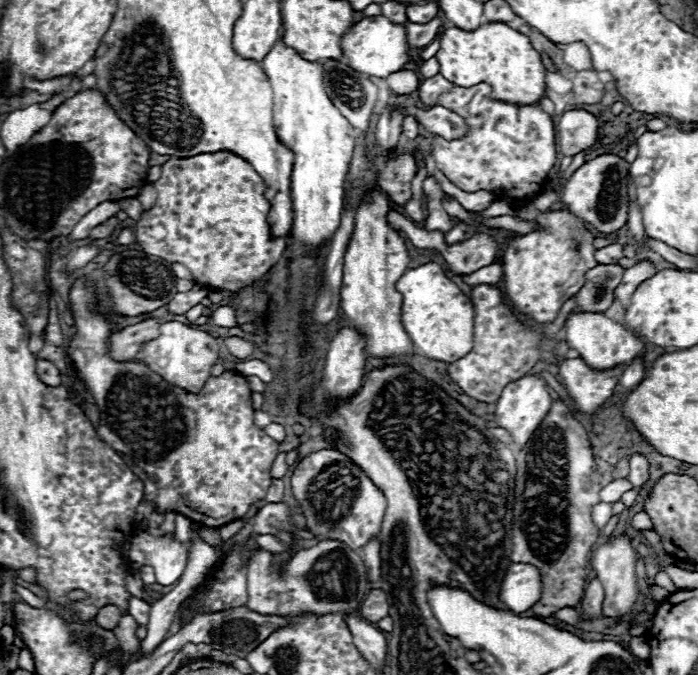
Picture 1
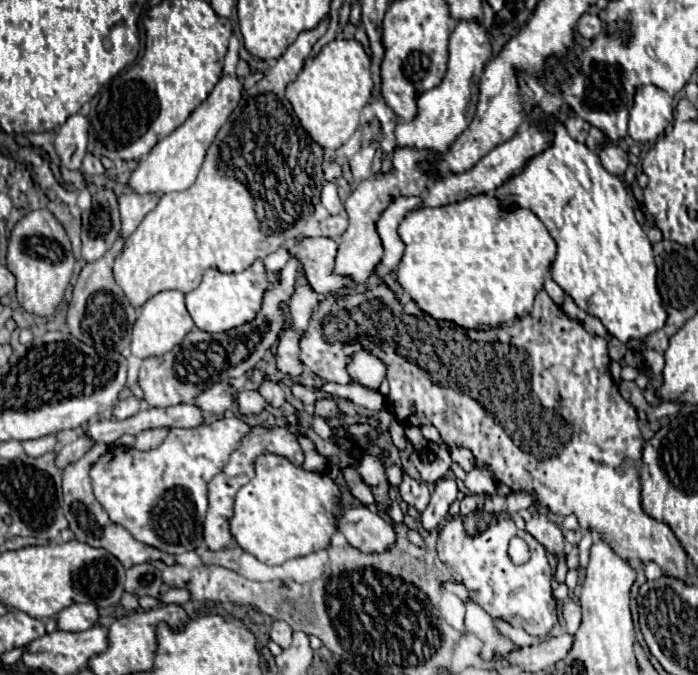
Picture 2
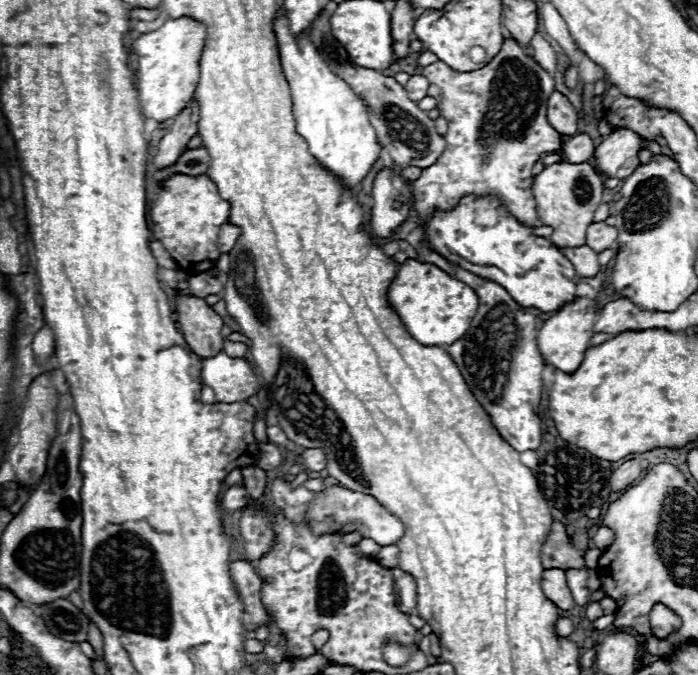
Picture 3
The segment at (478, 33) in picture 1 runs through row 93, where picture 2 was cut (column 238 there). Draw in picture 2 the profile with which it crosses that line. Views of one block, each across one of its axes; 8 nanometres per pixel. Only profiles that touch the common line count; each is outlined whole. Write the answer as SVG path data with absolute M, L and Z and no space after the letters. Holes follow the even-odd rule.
M260 454L256 458L256 478L240 488L236 494L234 516L230 518L230 534L238 546L264 564L282 564L290 558L306 556L330 544L330 536L336 532L336 508L340 502L338 486L328 476L306 472L294 466L288 458L278 454Z

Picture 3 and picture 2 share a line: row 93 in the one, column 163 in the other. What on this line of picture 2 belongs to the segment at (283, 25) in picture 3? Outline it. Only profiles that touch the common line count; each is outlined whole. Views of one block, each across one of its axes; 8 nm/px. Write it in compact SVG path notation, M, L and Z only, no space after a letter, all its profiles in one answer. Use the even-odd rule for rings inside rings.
M180 290L158 292L150 300L146 300L138 310L138 318L136 318L134 326L132 326L132 346L130 346L132 354L138 356L138 358L166 354L192 328L194 328L194 322L192 322L190 314L188 314L188 310L184 306L184 292L180 292Z

